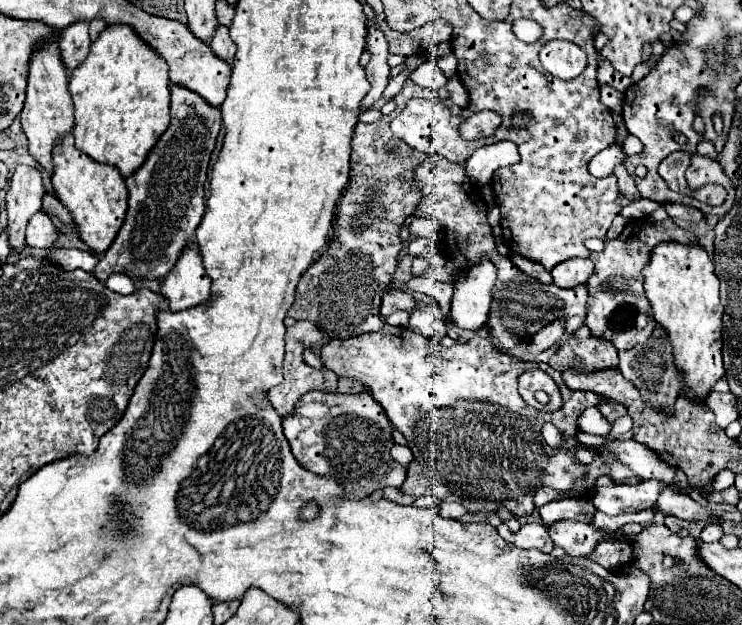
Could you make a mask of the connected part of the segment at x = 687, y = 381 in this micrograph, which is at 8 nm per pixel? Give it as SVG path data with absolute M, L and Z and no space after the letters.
M678 242L658 244L644 268L644 290L652 304L654 320L664 328L672 344L676 368L682 376L682 394L700 406L706 404L706 396L714 384L724 378L722 366L722 314L724 308L718 298L718 278L714 274L714 262L702 250L702 246L684 246Z

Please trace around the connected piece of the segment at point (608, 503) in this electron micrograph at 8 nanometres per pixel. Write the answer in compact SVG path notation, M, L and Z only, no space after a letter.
M644 480L636 486L610 486L610 488L594 488L592 502L598 510L606 514L622 514L622 512L640 512L656 506L658 494L662 492L662 484L656 480Z

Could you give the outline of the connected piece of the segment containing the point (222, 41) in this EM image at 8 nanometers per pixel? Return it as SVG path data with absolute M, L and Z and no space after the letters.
M218 26L212 42L210 42L210 50L224 62L232 64L234 54L236 54L236 44L230 40L228 36L228 28L226 26Z

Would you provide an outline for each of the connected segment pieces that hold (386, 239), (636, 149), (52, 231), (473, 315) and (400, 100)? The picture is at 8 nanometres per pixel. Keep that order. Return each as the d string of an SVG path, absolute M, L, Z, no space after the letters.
M394 112L390 116L382 116L378 122L374 124L358 124L356 126L356 132L354 132L354 138L352 138L352 172L350 172L350 182L348 182L348 188L344 192L344 196L338 200L338 208L336 208L336 222L334 222L334 236L332 236L332 242L328 244L328 248L322 252L322 256L304 272L300 284L298 284L298 292L296 292L296 302L292 304L288 316L296 318L296 320L310 320L314 322L326 336L330 338L352 338L352 336L360 336L364 332L376 332L382 328L382 318L380 318L380 302L382 302L382 294L388 290L390 282L392 282L392 276L396 272L396 266L398 266L398 254L402 250L402 242L398 238L398 232L400 232L400 226L404 224L404 220L408 216L412 216L412 212L416 210L422 194L414 188L414 170L418 168L418 164L422 164L424 160L424 152L416 152L414 148L410 148L404 140L396 138L390 130L390 122L394 118Z
M628 134L628 136L626 136L626 140L624 140L624 144L622 144L622 152L624 152L626 156L640 154L640 152L642 152L642 142L640 142L636 136Z
M36 212L30 218L28 228L26 228L26 242L28 242L28 246L50 250L50 248L54 248L54 240L56 238L58 238L58 228L50 220L50 216L44 214L44 212Z
M490 260L464 270L454 284L450 320L462 330L478 330L488 318L496 266Z
M406 80L404 86L402 86L402 90L398 92L398 96L394 98L394 102L398 106L406 106L406 102L412 100L412 98L434 98L434 94L430 90L426 90L426 88L420 88L412 80Z

